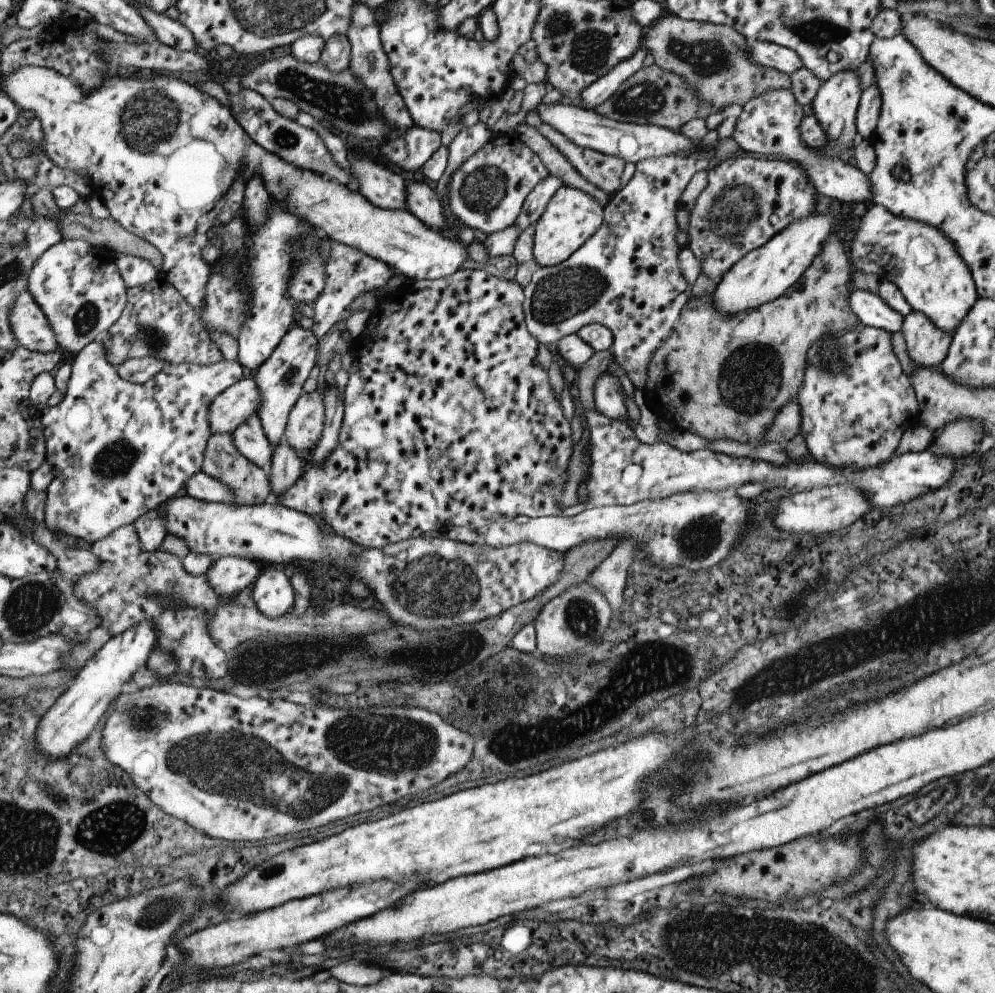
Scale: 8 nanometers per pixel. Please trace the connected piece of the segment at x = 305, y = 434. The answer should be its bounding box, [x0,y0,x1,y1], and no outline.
[283,391,324,450]

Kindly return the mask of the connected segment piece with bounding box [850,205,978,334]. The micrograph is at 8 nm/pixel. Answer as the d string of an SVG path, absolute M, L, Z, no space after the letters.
M882 205L872 206L859 218L850 256L853 271L870 273L881 281L896 284L913 310L927 316L945 333L956 332L978 298L968 265L942 231L929 224L894 216Z

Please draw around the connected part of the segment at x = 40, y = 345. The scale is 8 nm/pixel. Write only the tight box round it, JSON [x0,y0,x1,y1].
[9,289,62,353]

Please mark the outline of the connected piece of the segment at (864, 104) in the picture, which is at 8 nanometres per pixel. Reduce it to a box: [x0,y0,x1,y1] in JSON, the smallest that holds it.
[856,84,881,139]

